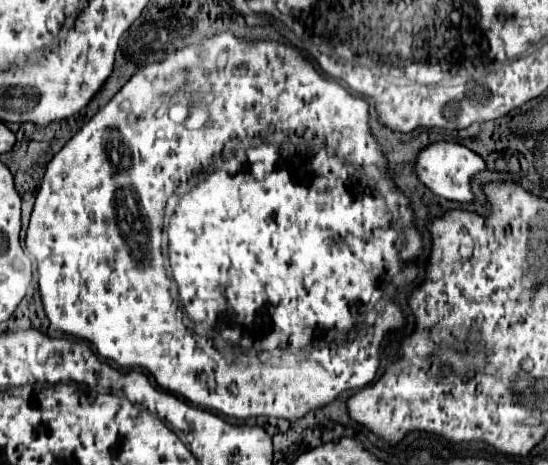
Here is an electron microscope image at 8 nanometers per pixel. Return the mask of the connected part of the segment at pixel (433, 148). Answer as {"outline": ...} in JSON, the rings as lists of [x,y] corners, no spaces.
{"outline":[[[451,141],[429,143],[427,147],[423,147],[417,153],[417,161],[415,161],[415,175],[425,187],[429,187],[439,197],[459,201],[459,203],[473,201],[469,181],[475,173],[479,173],[483,169],[485,169],[485,161],[477,153],[473,153],[471,149],[467,149],[461,143],[451,143]]]}

